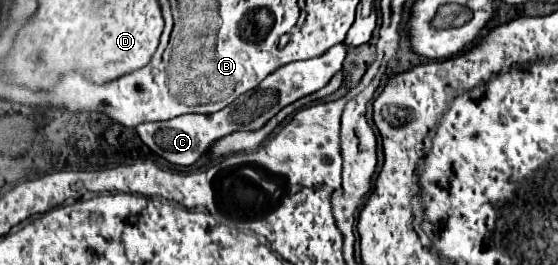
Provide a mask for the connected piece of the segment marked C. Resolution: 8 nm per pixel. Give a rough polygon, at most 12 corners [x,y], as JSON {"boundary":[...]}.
{"boundary":[[346,47],[280,67],[214,115],[142,123],[140,139],[188,167],[218,139],[264,127],[322,89]]}

